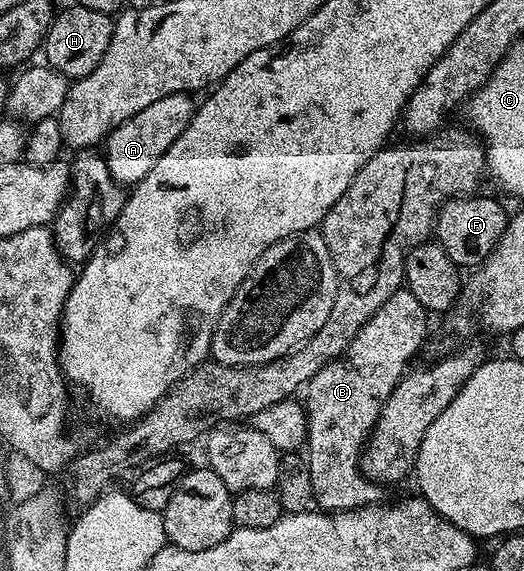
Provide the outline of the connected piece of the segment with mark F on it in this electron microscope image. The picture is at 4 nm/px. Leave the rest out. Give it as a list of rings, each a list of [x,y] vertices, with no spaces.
[[[482,195],[456,196],[453,200],[447,200],[438,210],[437,243],[441,244],[454,264],[466,270],[473,270],[486,261],[506,229],[508,212],[505,212],[492,197]]]

